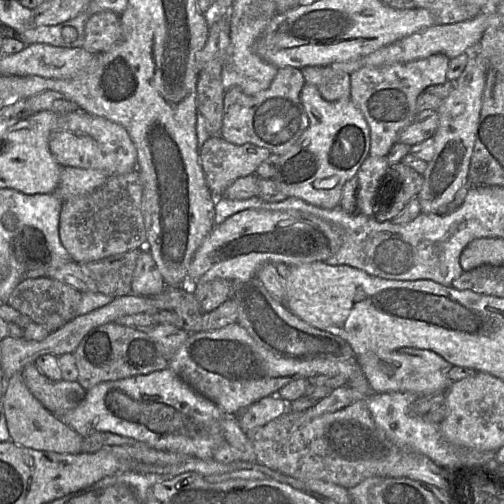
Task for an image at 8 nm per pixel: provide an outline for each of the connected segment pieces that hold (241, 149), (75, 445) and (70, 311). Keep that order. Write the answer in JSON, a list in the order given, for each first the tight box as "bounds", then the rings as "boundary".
[{"bounds":[199,134,271,198],"boundary":[[[219,134],[208,137],[199,155],[207,187],[215,198],[219,198],[230,184],[254,174],[271,152],[254,144],[236,145],[227,142]]]},{"bounds":[2,372,83,454],"boundary":[[[21,372],[5,380],[5,386],[2,391],[4,391],[3,409],[13,442],[36,450],[54,451],[65,454],[78,454],[82,452],[83,437],[32,395],[25,384]]]},{"bounds":[6,277,82,332],"boundary":[[[50,277],[27,278],[13,290],[6,303],[49,332],[70,321],[78,308],[82,297],[81,291]]]}]

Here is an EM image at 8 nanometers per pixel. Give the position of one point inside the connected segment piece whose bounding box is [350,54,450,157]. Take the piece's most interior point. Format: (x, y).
(386, 96)

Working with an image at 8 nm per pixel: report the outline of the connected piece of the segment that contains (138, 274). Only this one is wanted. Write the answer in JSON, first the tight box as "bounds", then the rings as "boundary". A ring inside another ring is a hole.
{"bounds":[131,251,166,296],"boundary":[[[143,251],[138,257],[131,281],[131,293],[138,296],[156,296],[166,289],[149,251]]]}

